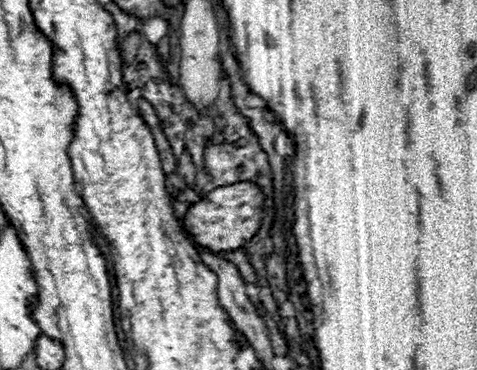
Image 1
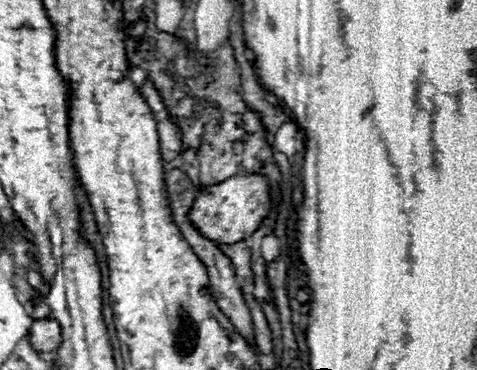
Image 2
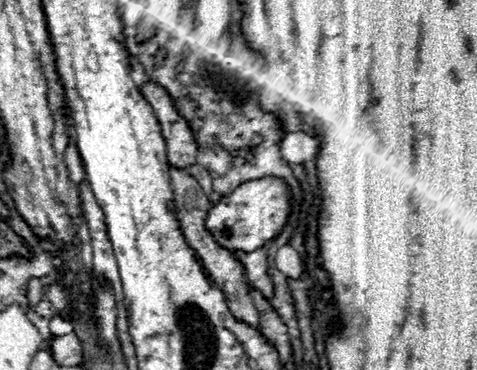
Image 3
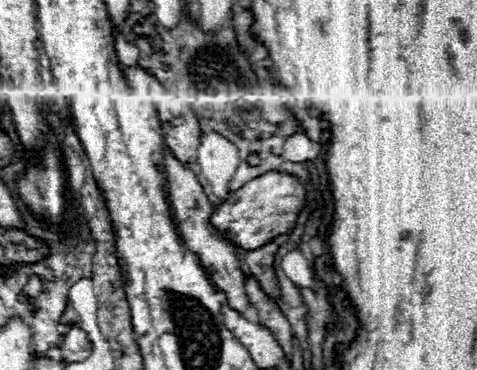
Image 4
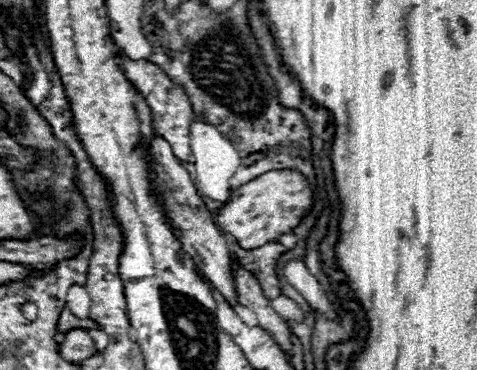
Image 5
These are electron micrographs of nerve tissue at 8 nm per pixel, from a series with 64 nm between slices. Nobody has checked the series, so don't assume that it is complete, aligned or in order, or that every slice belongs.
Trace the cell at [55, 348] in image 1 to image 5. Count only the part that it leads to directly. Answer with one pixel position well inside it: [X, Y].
[77, 347]

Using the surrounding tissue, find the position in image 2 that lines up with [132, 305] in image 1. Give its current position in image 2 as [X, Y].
[123, 293]

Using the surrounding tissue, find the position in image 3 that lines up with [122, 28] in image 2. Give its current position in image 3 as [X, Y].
[125, 41]

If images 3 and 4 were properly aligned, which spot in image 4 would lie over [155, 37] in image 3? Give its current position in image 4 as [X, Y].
[147, 36]

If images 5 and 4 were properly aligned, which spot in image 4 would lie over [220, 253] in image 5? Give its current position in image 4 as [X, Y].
[224, 253]

